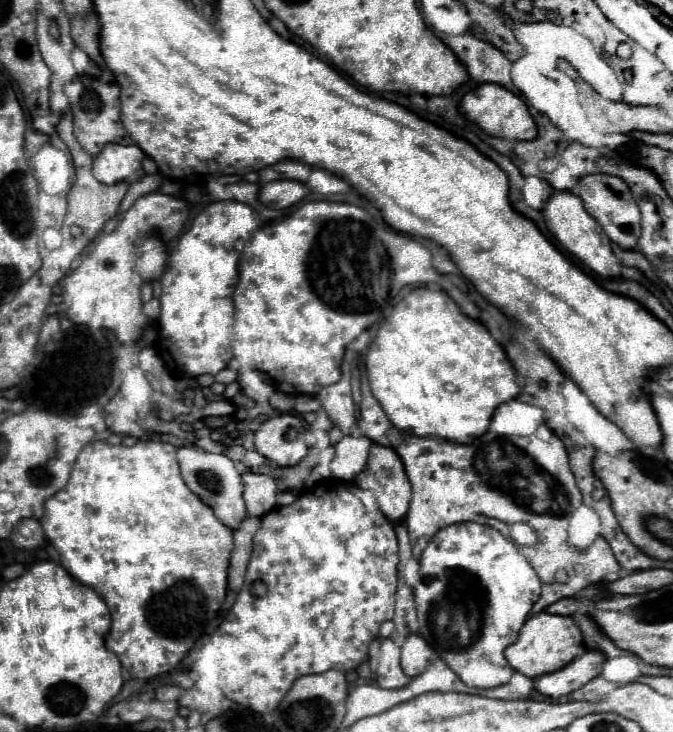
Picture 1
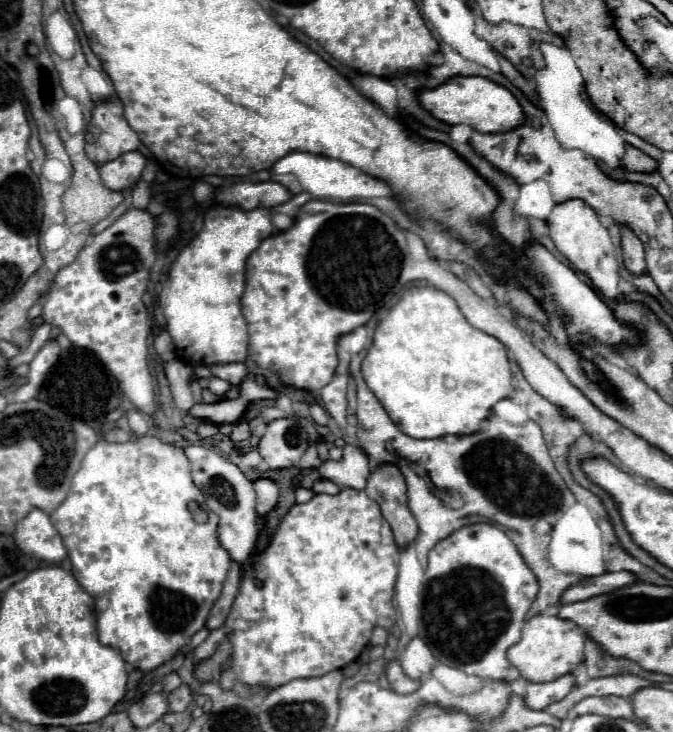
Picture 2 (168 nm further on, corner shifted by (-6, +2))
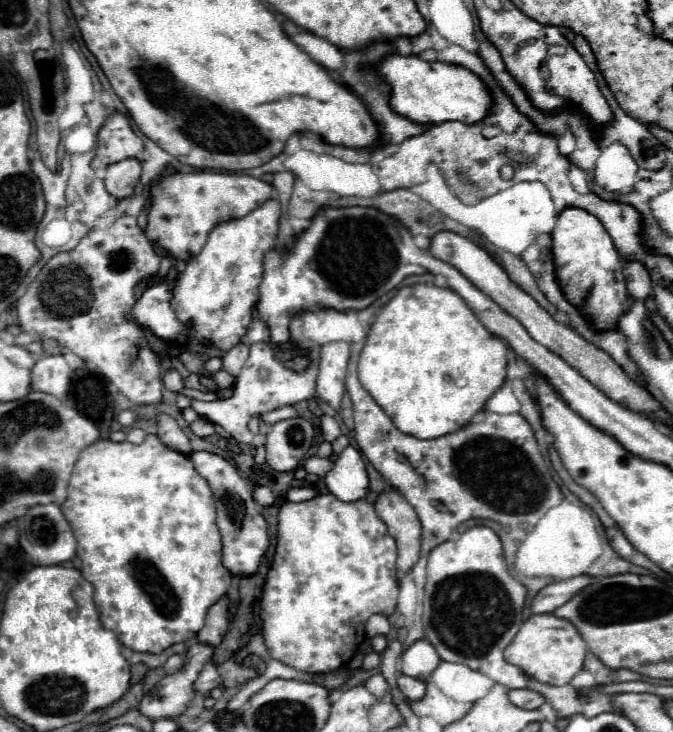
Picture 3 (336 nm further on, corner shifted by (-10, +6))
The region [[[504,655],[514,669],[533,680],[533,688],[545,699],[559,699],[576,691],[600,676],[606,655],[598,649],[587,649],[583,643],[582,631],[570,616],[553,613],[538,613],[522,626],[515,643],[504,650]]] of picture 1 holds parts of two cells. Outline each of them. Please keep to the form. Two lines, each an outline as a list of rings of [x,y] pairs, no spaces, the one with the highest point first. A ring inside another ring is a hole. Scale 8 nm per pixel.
[[[542,611],[524,623],[518,639],[504,650],[504,655],[514,672],[534,680],[541,675],[562,669],[574,659],[581,657],[586,649],[582,631],[570,616]]]
[[[586,649],[581,657],[574,659],[562,669],[536,677],[533,680],[533,688],[545,699],[557,700],[600,676],[603,663],[606,661],[606,655],[602,651]]]

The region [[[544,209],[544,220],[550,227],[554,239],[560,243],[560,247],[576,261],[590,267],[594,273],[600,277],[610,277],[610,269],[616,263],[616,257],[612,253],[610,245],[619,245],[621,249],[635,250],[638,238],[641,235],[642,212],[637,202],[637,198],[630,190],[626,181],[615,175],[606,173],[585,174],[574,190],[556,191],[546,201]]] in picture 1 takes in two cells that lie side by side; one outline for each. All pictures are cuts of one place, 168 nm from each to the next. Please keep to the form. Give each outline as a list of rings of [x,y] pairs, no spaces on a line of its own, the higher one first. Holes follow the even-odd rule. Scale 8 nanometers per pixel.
[[[606,173],[585,174],[578,181],[574,192],[582,199],[588,215],[598,222],[613,244],[619,245],[621,249],[635,250],[641,235],[642,212],[640,212],[637,198],[626,181]]]
[[[574,190],[556,191],[546,201],[544,209],[544,220],[550,227],[554,239],[560,243],[560,247],[576,261],[590,267],[600,277],[610,277],[610,269],[616,263],[616,257],[612,253],[613,242],[603,232],[595,219],[586,212],[582,199],[575,194]]]

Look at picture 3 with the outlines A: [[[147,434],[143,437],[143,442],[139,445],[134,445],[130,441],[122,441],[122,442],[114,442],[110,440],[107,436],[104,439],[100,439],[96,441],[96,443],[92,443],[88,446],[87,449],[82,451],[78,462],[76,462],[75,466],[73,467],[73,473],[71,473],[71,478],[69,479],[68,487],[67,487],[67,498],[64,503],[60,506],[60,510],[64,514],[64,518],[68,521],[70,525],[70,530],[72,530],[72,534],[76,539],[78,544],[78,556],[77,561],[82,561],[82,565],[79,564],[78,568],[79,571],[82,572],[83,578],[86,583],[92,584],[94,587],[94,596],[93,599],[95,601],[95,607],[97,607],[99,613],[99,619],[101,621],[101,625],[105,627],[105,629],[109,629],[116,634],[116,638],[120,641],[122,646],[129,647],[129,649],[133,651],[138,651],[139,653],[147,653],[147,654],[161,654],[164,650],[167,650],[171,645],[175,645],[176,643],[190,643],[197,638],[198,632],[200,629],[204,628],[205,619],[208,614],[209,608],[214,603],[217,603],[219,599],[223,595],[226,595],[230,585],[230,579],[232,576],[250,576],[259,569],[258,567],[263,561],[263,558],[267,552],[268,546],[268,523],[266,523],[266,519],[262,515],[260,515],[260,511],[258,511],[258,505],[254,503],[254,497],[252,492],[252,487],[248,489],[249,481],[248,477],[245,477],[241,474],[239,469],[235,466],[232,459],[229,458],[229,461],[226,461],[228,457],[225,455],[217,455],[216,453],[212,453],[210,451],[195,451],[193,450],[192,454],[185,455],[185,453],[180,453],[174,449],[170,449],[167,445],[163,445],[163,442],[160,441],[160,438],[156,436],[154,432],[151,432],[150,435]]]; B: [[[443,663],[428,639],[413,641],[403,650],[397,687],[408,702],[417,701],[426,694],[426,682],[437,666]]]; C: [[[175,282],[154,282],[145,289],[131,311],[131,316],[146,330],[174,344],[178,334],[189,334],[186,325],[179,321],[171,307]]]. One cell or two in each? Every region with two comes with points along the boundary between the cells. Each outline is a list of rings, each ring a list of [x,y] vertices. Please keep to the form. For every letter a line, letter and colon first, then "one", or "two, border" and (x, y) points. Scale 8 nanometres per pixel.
A: two, border (189, 455), (193, 468), (212, 493), (222, 546), (222, 564), (232, 575)
B: two, border (400, 673), (415, 676), (425, 682)
C: one

